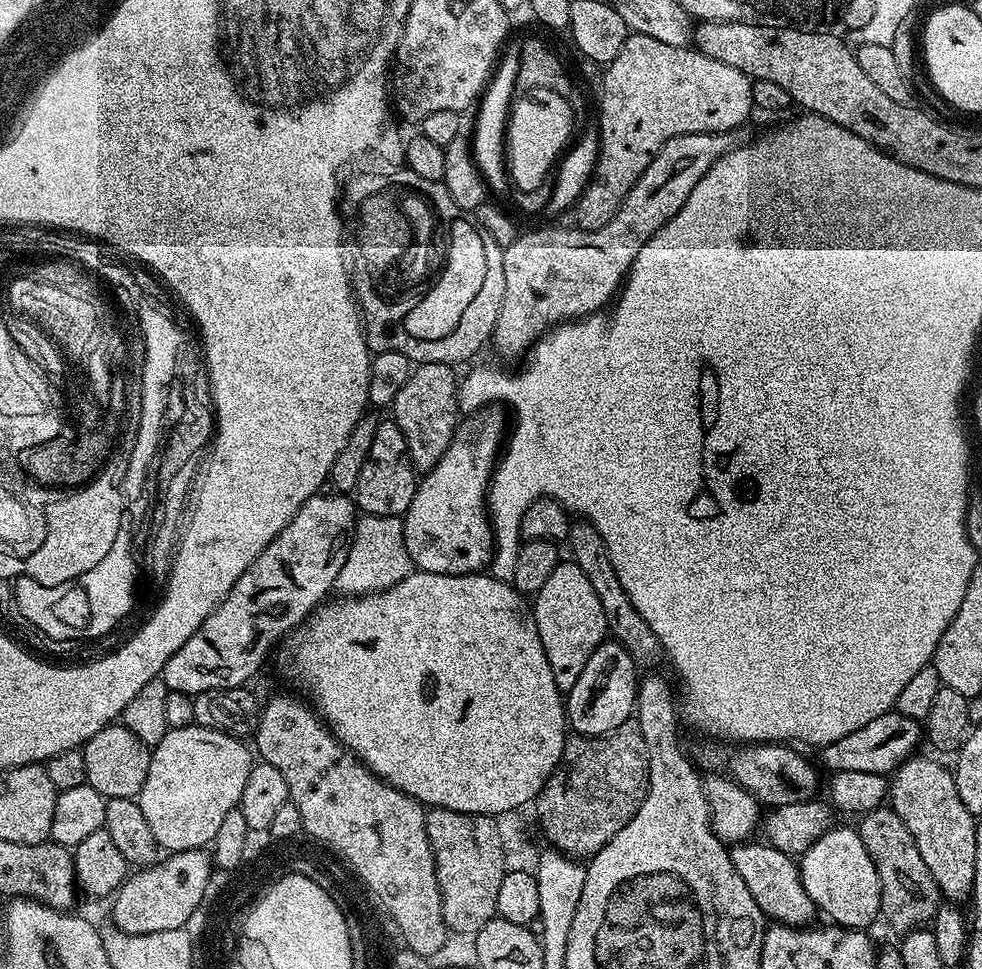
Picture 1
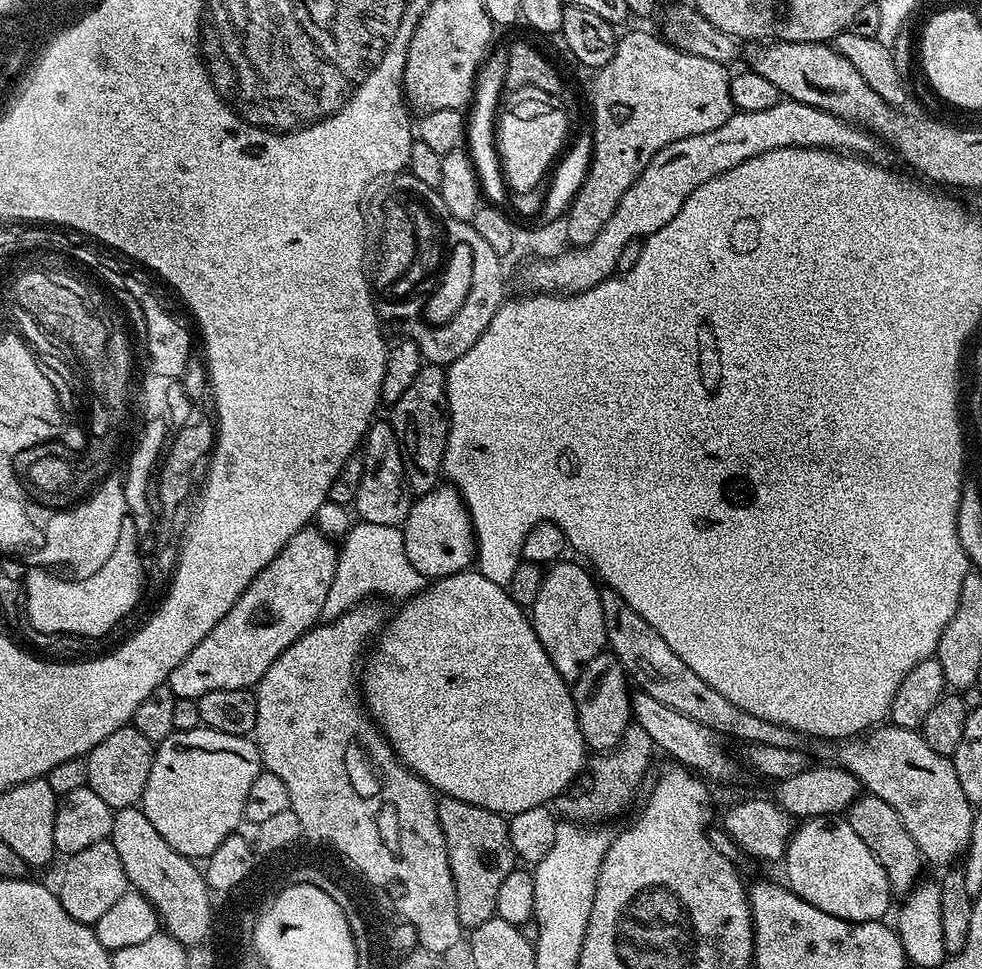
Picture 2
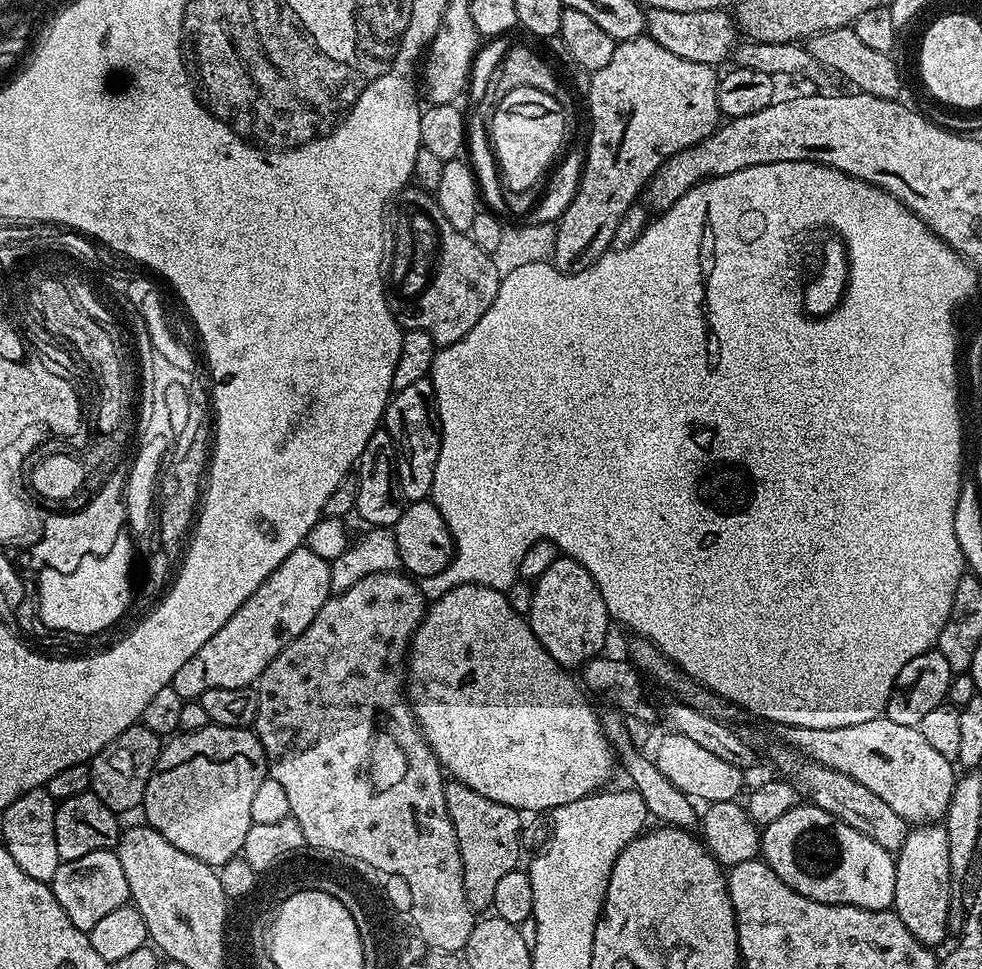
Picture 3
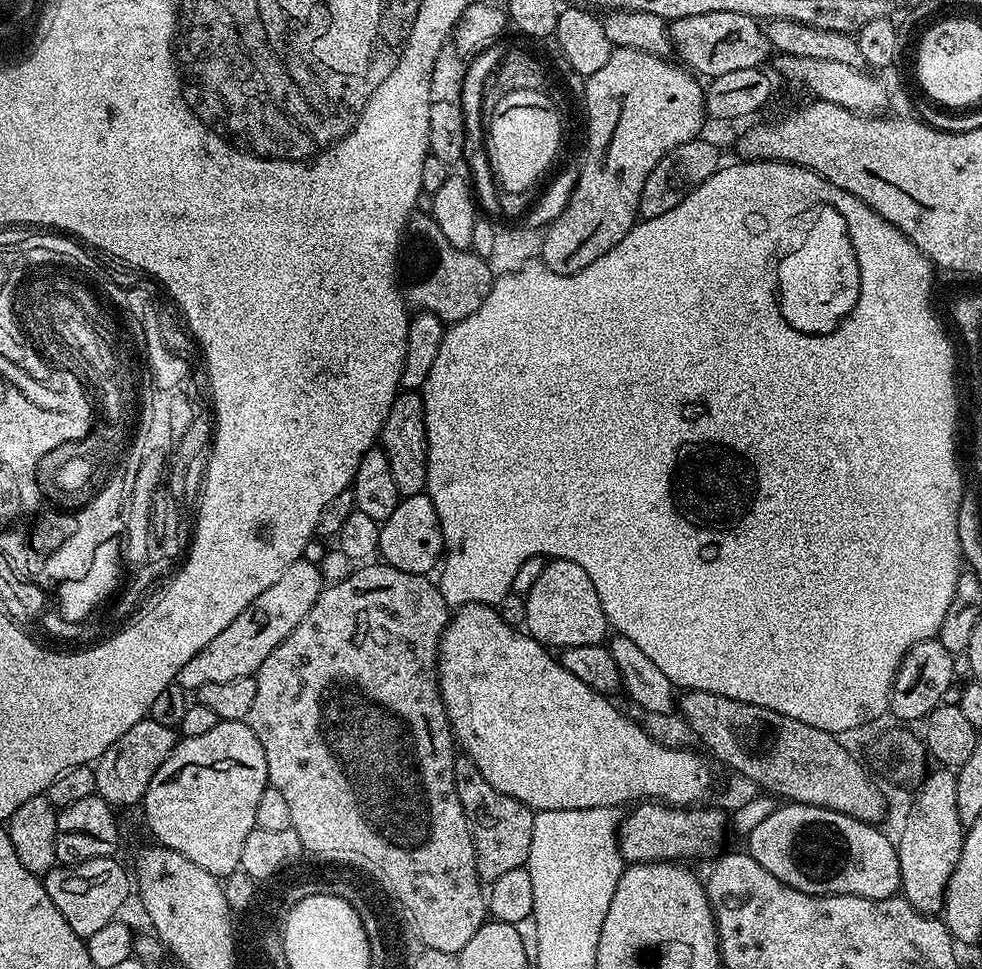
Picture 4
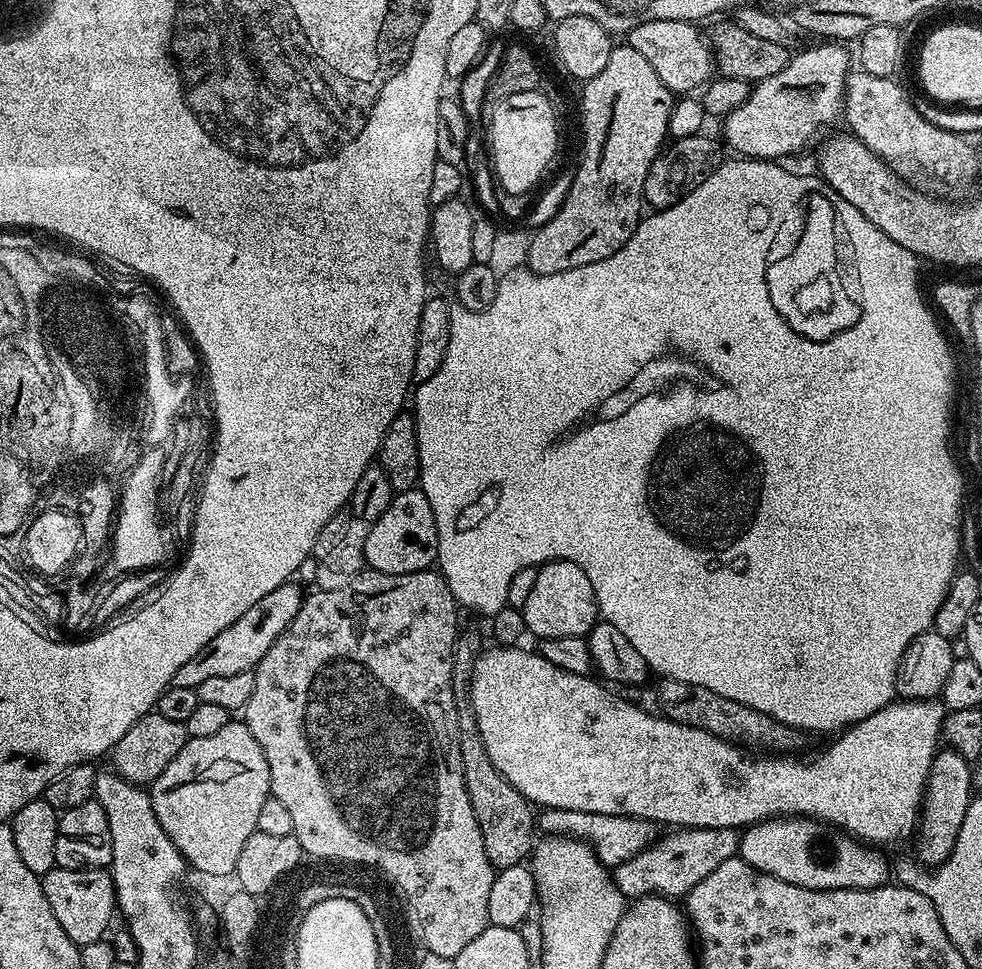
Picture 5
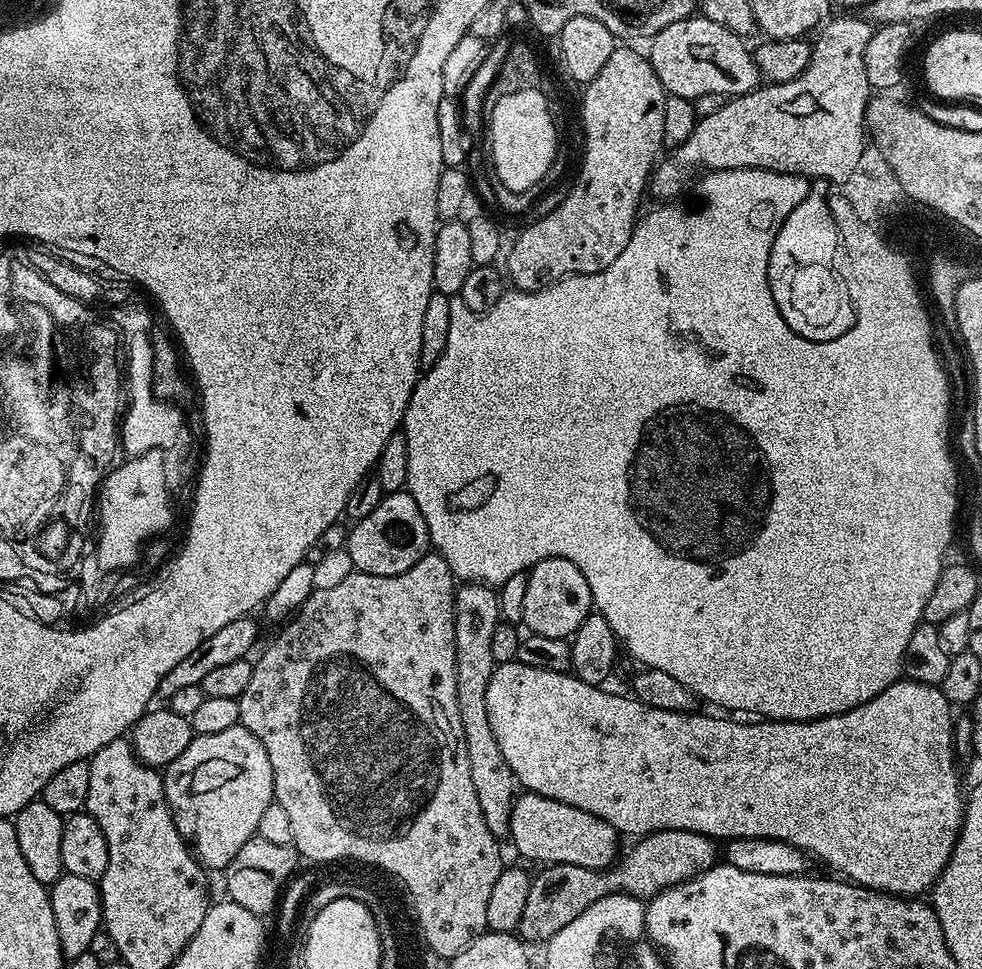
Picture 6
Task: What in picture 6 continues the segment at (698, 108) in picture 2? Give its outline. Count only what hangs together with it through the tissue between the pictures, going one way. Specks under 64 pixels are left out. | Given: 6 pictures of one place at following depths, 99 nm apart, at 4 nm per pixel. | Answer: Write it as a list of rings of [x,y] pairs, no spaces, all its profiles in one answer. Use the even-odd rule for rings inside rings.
[[[616,47],[614,54],[610,54],[609,60],[606,61],[606,66],[598,70],[598,78],[591,80],[583,92],[584,98],[582,94],[578,104],[578,116],[584,124],[584,169],[577,173],[577,180],[565,191],[560,205],[546,217],[532,220],[524,229],[519,229],[513,248],[508,254],[506,276],[511,287],[521,292],[536,292],[547,284],[563,280],[566,276],[585,276],[601,272],[606,270],[606,266],[610,266],[610,262],[614,262],[614,258],[618,258],[618,254],[622,254],[622,250],[626,250],[626,242],[630,242],[638,213],[641,211],[640,199],[643,198],[644,192],[646,196],[653,167],[664,148],[666,93],[658,74],[654,74],[652,64],[643,51],[635,52],[632,48]]]

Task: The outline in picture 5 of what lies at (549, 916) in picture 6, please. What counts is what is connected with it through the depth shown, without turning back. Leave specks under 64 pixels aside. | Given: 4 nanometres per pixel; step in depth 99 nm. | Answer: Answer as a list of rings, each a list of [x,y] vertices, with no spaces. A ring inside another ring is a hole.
[[[682,828],[669,832],[672,833],[669,836],[661,835],[649,848],[642,850],[642,854],[636,854],[634,858],[615,865],[614,883],[625,898],[639,898],[649,894],[669,898],[687,897],[688,892],[694,890],[698,882],[702,882],[702,878],[714,874],[722,862],[733,859],[740,850],[741,833],[734,828]]]

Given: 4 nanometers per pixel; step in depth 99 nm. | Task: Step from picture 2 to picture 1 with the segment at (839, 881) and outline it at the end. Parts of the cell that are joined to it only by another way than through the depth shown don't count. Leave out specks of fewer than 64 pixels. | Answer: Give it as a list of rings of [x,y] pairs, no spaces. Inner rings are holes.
[[[834,826],[818,842],[814,842],[804,851],[804,855],[799,857],[798,865],[802,886],[805,887],[806,893],[813,899],[816,908],[832,919],[829,921],[833,925],[853,930],[871,929],[871,924],[880,916],[882,886],[878,882],[878,870],[874,870],[874,862],[870,862],[870,854],[855,827]]]

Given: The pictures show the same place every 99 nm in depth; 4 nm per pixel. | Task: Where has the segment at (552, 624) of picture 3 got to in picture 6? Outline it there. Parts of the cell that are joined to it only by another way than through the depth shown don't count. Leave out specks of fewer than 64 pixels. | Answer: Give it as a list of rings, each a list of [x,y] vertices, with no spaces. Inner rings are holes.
[[[546,558],[542,562],[535,564],[528,572],[526,582],[526,602],[524,603],[523,627],[533,636],[545,636],[546,638],[558,638],[563,640],[570,638],[582,626],[582,622],[593,611],[592,591],[590,586],[586,586],[586,578],[574,562],[566,558]]]

